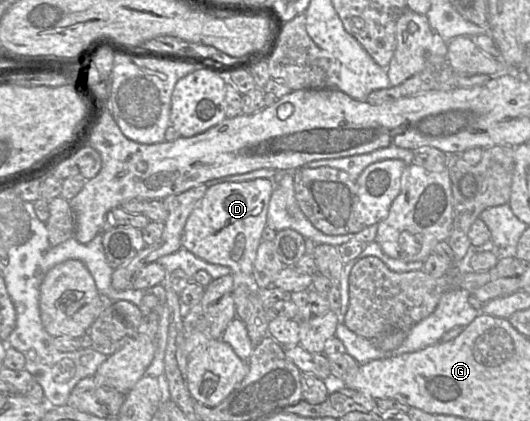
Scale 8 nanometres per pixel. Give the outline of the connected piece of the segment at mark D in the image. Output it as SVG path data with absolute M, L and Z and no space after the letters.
M269 179L225 182L209 187L189 215L181 236L182 248L208 263L231 269L239 319L244 319L249 294L259 288L252 277L253 265L267 225L268 206L274 188L273 181Z

